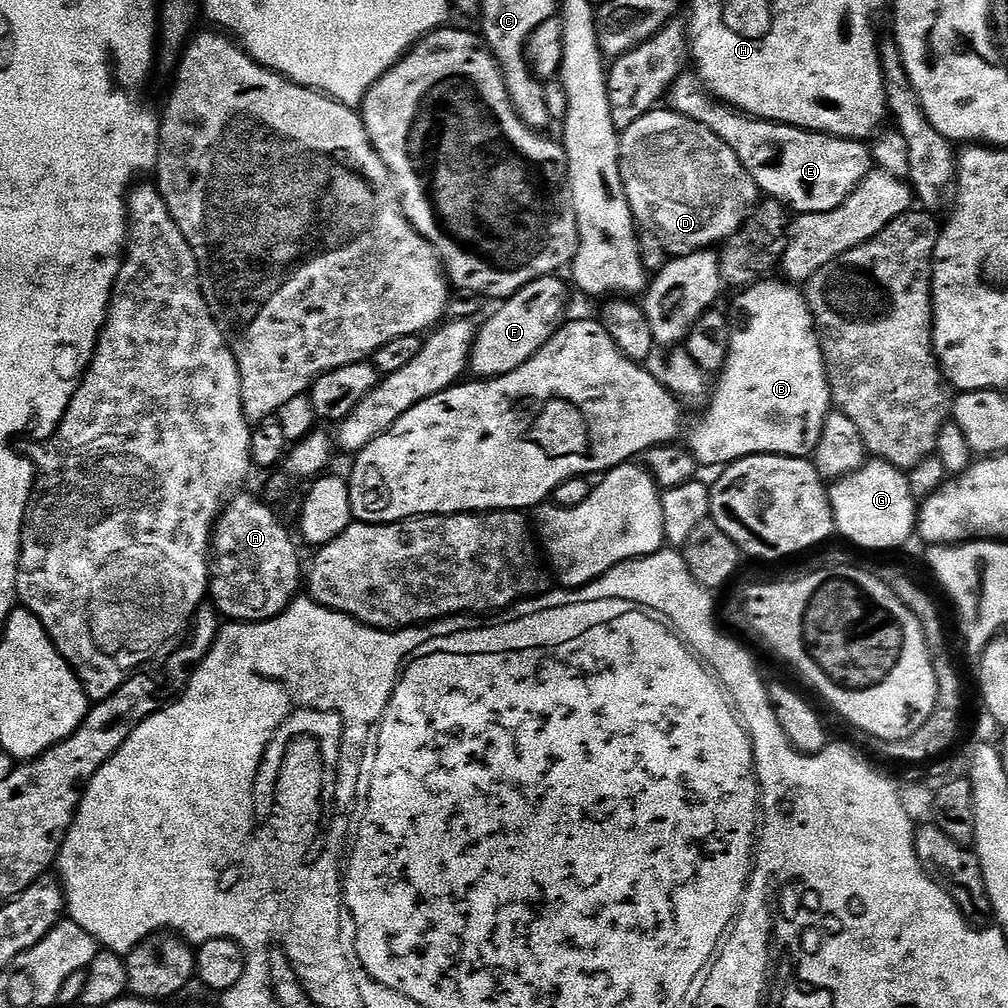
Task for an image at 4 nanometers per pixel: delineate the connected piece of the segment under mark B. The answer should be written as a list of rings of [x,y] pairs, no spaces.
[[[765,278],[757,282],[757,284],[752,284],[749,288],[737,291],[735,293],[736,301],[732,304],[732,312],[730,311],[730,323],[732,325],[732,333],[730,334],[730,346],[728,347],[728,357],[724,363],[724,367],[720,369],[718,375],[714,380],[714,387],[710,392],[710,399],[707,401],[706,409],[708,408],[708,413],[705,414],[704,420],[700,420],[692,428],[692,433],[689,434],[688,440],[686,439],[686,447],[692,451],[692,456],[696,459],[697,465],[704,466],[704,464],[720,464],[719,466],[727,466],[733,464],[735,460],[741,460],[743,456],[799,456],[801,458],[808,458],[815,453],[818,442],[822,438],[822,426],[826,422],[830,409],[833,407],[832,402],[832,391],[828,389],[828,375],[824,369],[824,355],[820,349],[820,338],[816,334],[816,321],[812,319],[812,311],[808,309],[808,298],[803,291],[800,292],[795,283],[789,282],[787,279],[779,278],[780,280],[772,280],[773,278]]]

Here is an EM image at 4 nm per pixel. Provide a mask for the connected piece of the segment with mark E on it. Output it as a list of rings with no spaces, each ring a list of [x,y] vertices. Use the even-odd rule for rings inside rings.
[[[688,70],[681,72],[677,80],[673,82],[667,93],[666,104],[671,111],[682,114],[699,124],[705,124],[714,135],[722,138],[722,142],[726,142],[726,146],[734,150],[738,162],[742,162],[750,178],[754,178],[756,187],[761,193],[796,214],[829,212],[842,206],[842,202],[846,202],[846,198],[854,194],[854,190],[874,167],[872,149],[865,141],[827,136],[824,132],[808,132],[805,128],[795,128],[789,124],[774,124],[770,120],[758,120],[755,116],[746,116],[731,108],[730,105],[717,100],[704,87],[700,77]]]

